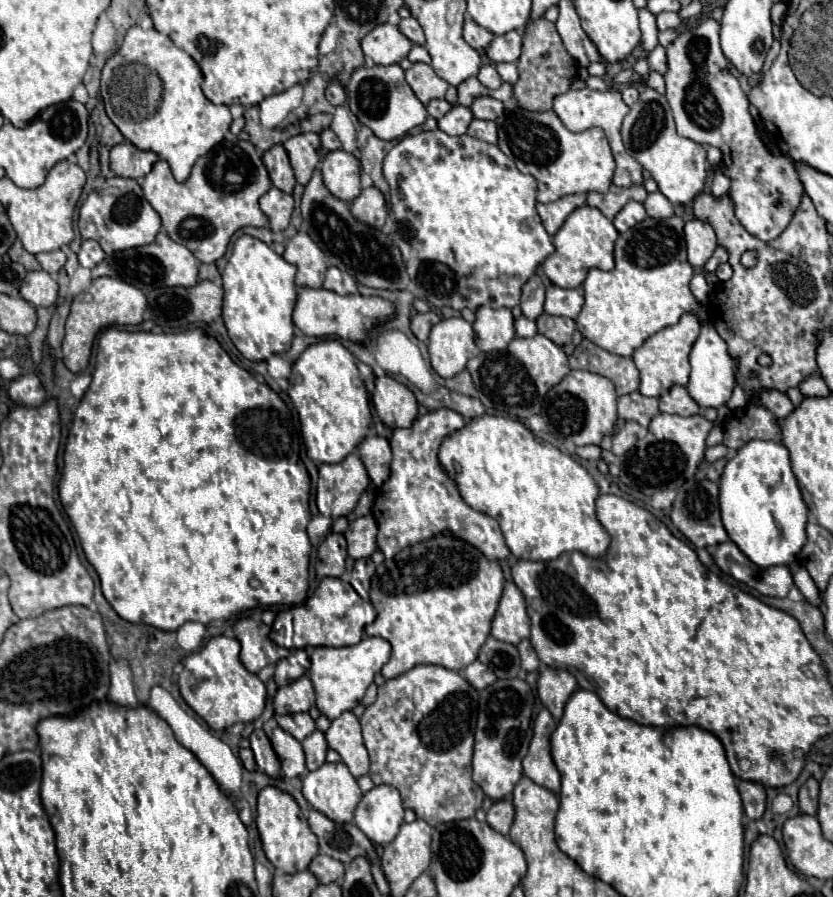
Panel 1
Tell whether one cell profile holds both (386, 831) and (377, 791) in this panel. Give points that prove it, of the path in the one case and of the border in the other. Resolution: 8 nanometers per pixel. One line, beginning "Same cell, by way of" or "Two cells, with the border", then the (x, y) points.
Same cell, by way of (385, 827), (383, 807)

